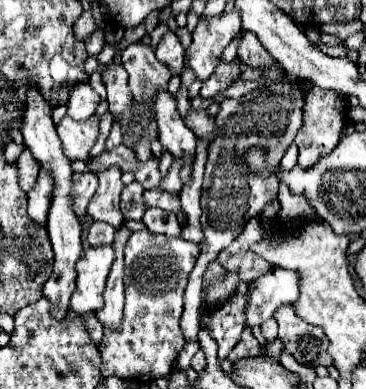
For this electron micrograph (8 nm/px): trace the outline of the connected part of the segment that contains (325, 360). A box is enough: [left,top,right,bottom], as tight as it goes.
[274,306,332,368]

